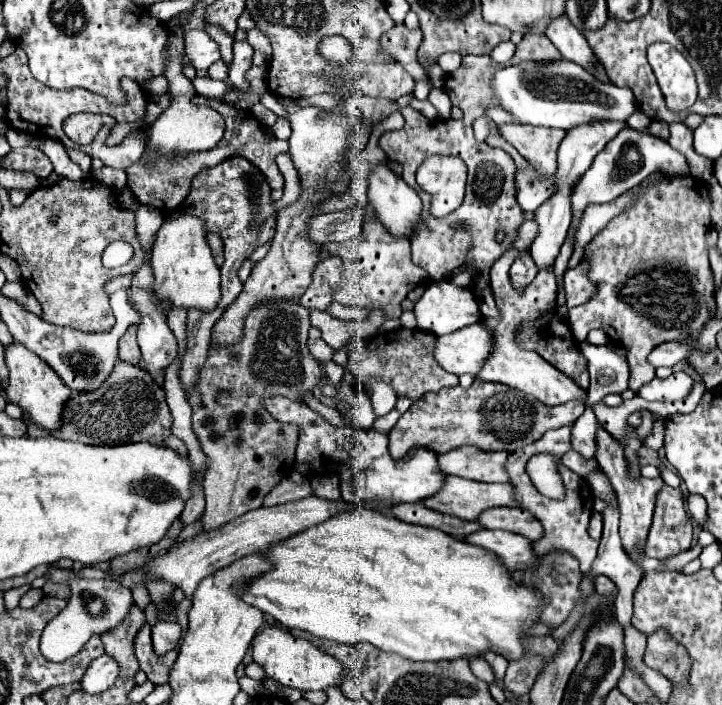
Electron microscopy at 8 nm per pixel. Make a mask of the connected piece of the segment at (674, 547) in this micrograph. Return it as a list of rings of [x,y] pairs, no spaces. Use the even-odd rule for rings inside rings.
[[[661,487],[655,501],[653,525],[647,537],[647,555],[667,559],[691,549],[691,519],[683,507],[681,489]]]

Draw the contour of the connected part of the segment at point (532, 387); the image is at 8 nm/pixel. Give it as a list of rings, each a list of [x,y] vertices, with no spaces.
[[[525,221],[519,227],[517,239],[511,243],[511,247],[501,255],[501,259],[495,261],[491,268],[490,286],[493,289],[496,305],[501,311],[501,317],[499,319],[481,319],[481,325],[487,325],[487,329],[491,329],[493,351],[491,351],[491,357],[485,361],[483,369],[479,371],[479,379],[505,383],[513,389],[519,389],[527,395],[533,395],[535,399],[543,401],[545,405],[561,405],[561,403],[567,403],[571,399],[583,397],[585,391],[581,387],[577,387],[567,375],[557,371],[551,363],[543,361],[543,357],[539,357],[539,353],[525,351],[523,345],[517,339],[517,335],[523,329],[523,323],[525,325],[533,323],[543,313],[555,309],[555,297],[557,297],[557,283],[553,283],[553,271],[551,269],[549,271],[539,271],[537,277],[533,279],[533,283],[527,285],[527,289],[523,293],[515,291],[509,283],[509,267],[511,267],[513,259],[517,257],[517,253],[521,249],[531,247],[533,237],[537,237],[537,225],[535,225],[535,221]]]

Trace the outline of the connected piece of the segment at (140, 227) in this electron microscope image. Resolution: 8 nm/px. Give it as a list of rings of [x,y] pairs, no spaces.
[[[139,205],[139,211],[135,213],[137,215],[137,235],[139,235],[139,241],[143,245],[143,249],[151,249],[153,241],[155,241],[155,235],[163,223],[163,213],[153,209],[153,207],[147,207],[147,205]]]

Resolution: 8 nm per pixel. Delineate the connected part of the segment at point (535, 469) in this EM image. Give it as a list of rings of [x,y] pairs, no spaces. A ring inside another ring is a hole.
[[[541,453],[535,455],[529,463],[527,463],[527,473],[531,477],[531,481],[535,483],[535,487],[549,498],[563,499],[565,489],[561,477],[557,471],[557,464],[552,455]],[[547,484],[554,486],[556,490],[547,490]]]

